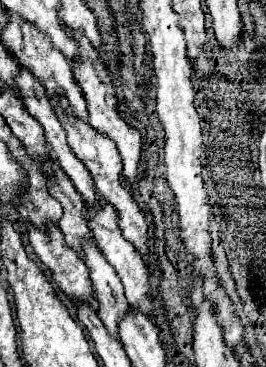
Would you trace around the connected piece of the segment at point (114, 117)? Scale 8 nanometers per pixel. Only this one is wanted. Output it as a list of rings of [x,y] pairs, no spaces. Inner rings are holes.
[[[73,33],[73,37],[77,39],[79,43],[79,59],[73,67],[73,75],[87,99],[87,109],[89,109],[89,119],[91,119],[91,127],[97,129],[99,133],[103,133],[105,137],[109,137],[111,141],[115,141],[119,153],[121,153],[121,159],[123,159],[123,185],[127,189],[133,189],[139,181],[139,163],[141,163],[141,155],[143,155],[143,133],[129,125],[125,121],[125,117],[121,115],[119,111],[119,99],[115,95],[115,85],[111,81],[111,75],[105,67],[105,63],[101,61],[99,53],[95,53],[95,49],[91,49],[91,43],[87,39],[83,39],[79,33]]]

